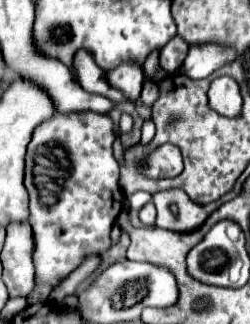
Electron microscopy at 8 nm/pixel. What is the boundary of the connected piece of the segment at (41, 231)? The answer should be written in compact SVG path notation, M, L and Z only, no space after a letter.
M91 110L55 114L35 128L25 156L25 186L31 196L29 224L35 236L33 260L37 270L37 286L29 294L29 302L45 302L51 290L85 256L109 250L109 232L125 200L119 188L119 164L113 160L113 142L113 120Z

